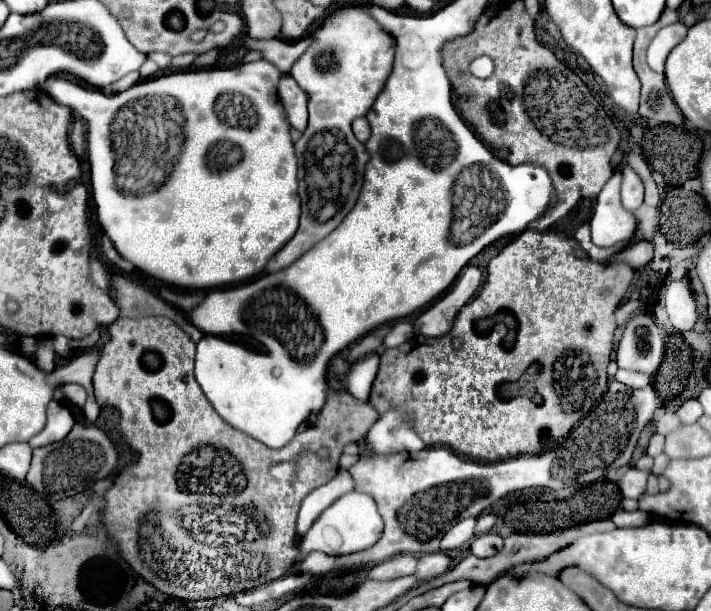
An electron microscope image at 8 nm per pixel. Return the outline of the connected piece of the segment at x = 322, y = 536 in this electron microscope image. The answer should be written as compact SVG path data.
M350 491L342 497L342 505L332 503L310 527L310 531L298 541L298 557L296 563L300 563L308 553L312 551L322 551L328 555L348 555L348 553L356 553L356 551L364 551L368 547L372 547L380 535L382 535L384 523L382 517L378 513L376 501L370 495L364 495L360 491Z

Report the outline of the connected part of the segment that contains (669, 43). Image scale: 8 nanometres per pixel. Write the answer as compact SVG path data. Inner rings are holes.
M674 23L674 25L666 25L662 27L656 37L652 39L648 51L646 51L646 61L650 65L652 71L656 73L664 73L664 61L668 57L668 53L686 37L686 25L682 23Z

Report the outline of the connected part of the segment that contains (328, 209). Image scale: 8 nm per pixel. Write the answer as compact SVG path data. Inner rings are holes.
M360 7L338 9L314 35L316 41L290 71L308 93L308 127L294 145L298 157L298 195L302 201L300 227L268 261L264 273L274 273L292 265L310 247L330 235L354 207L370 155L354 137L350 123L368 113L392 71L392 37Z

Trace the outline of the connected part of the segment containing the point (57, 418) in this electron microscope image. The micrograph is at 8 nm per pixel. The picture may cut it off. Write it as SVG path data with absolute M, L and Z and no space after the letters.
M50 401L48 403L46 427L36 437L32 437L28 443L30 443L30 447L44 447L48 443L56 443L56 441L64 439L70 433L74 423L76 421L74 421L74 417L72 417L68 407L64 407L58 401Z

